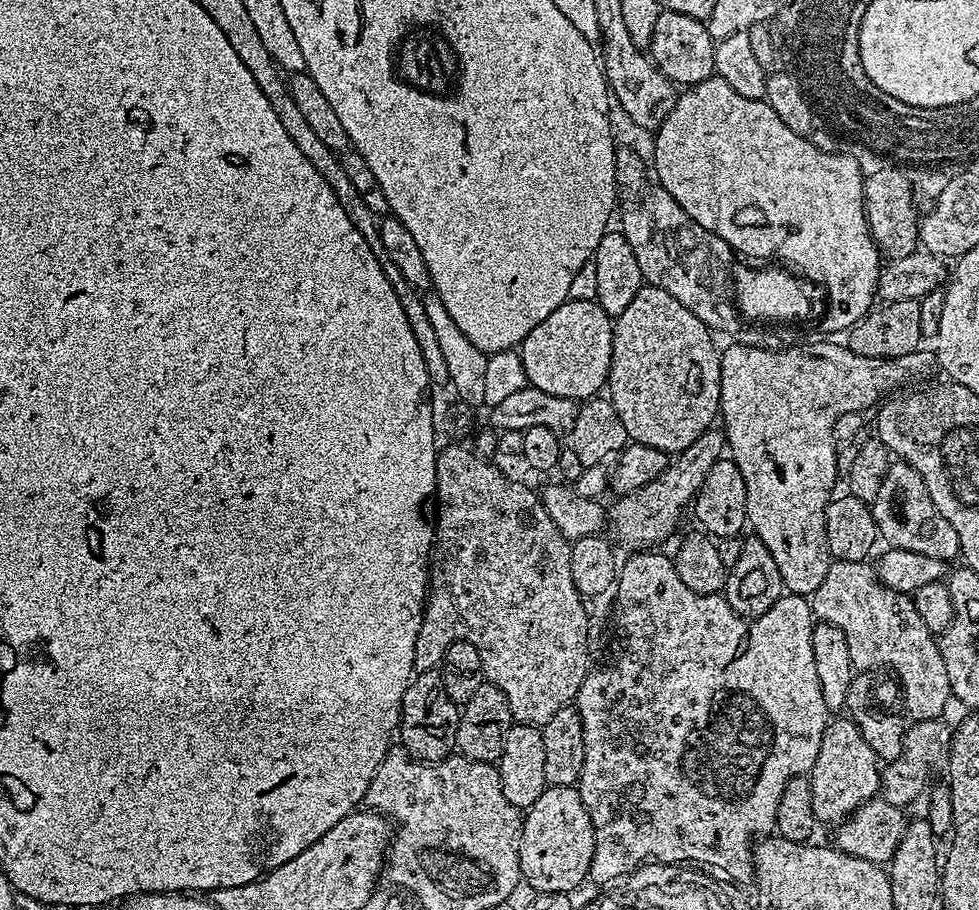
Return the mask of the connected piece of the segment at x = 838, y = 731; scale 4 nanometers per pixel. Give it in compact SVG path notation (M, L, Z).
M851 718L833 719L824 731L818 758L810 773L812 785L812 809L821 825L839 825L848 819L857 808L873 799L881 791L881 761L870 750L866 738Z

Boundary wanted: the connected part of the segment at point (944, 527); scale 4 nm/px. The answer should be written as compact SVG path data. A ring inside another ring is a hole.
M903 462L889 463L886 478L882 478L882 486L878 494L870 501L874 514L876 531L881 541L885 540L888 548L914 550L914 554L927 554L930 558L955 561L960 556L958 530L934 506L930 498L930 490L926 490L926 482L922 482L922 474L914 470L914 466Z

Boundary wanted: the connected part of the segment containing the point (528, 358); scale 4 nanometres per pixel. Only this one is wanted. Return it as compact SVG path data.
M565 300L550 318L542 318L524 341L518 345L522 366L525 367L525 377L529 385L538 390L546 390L546 394L554 394L558 398L570 398L577 402L593 399L596 392L605 387L608 382L610 358L612 357L612 325L613 317L602 310L595 300Z

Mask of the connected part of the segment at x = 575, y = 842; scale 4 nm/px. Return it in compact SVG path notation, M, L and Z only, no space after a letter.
M551 786L544 789L542 798L538 798L538 802L531 804L522 816L522 827L520 829L520 875L536 892L566 892L575 893L575 888L579 886L583 880L589 879L588 871L590 870L590 862L594 858L594 850L596 849L596 839L594 838L594 830L590 822L590 814L586 810L586 806L582 802L579 791L575 787L570 788L553 788Z

